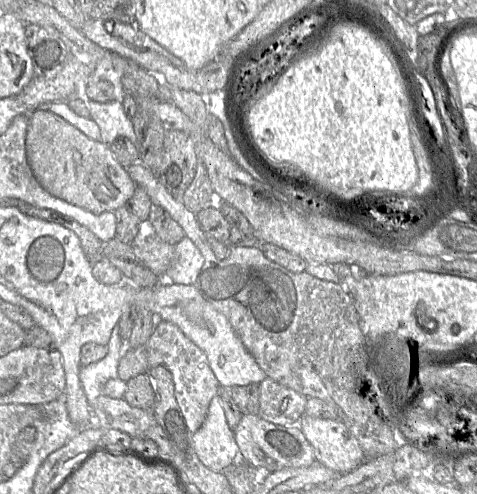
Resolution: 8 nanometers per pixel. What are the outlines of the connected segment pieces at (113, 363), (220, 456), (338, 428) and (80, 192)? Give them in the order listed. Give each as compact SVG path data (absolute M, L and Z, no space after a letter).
M118 323L113 327L110 339L107 343L108 352L106 356L94 363L80 368L80 381L88 402L94 409L94 401L100 395L104 384L113 378L118 377L118 364L120 360L120 348L122 338L119 334Z
M218 394L210 402L203 425L193 434L193 448L200 461L215 472L223 472L235 461L244 461L241 459L241 452L235 440L234 431L228 424Z
M304 414L298 426L313 448L316 462L337 474L349 473L366 460L357 438L342 421L315 418Z
M47 109L29 113L25 149L35 179L47 192L91 213L114 212L135 192L135 183L115 159L109 145L88 138Z

